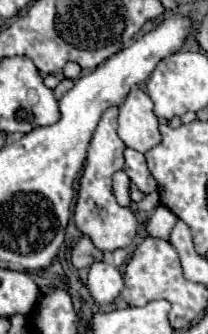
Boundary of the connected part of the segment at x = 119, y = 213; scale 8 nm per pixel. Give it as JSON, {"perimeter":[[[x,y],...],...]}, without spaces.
{"perimeter":[[[110,106],[98,126],[96,132],[90,140],[90,148],[88,148],[88,160],[80,178],[80,196],[78,196],[78,204],[74,210],[74,222],[76,228],[90,236],[94,246],[98,250],[118,250],[118,248],[128,248],[138,232],[138,220],[134,216],[134,212],[130,212],[128,208],[120,206],[112,194],[112,174],[116,170],[124,168],[124,142],[120,140],[116,128],[118,128],[118,106]]]}

